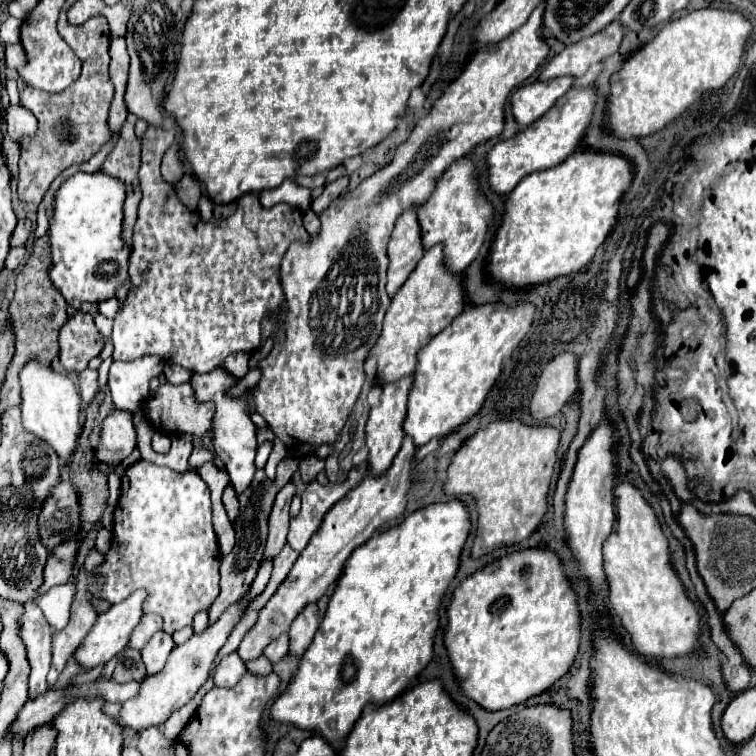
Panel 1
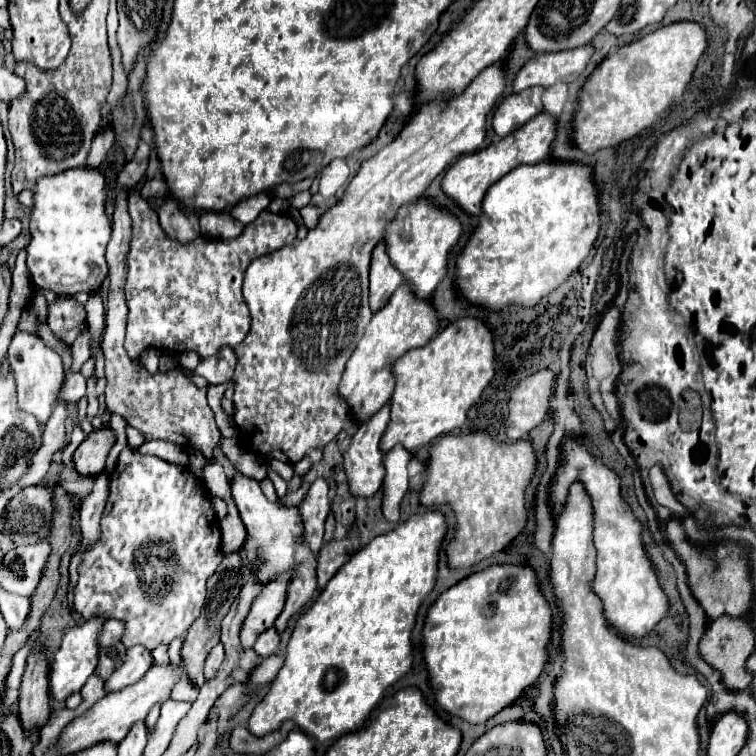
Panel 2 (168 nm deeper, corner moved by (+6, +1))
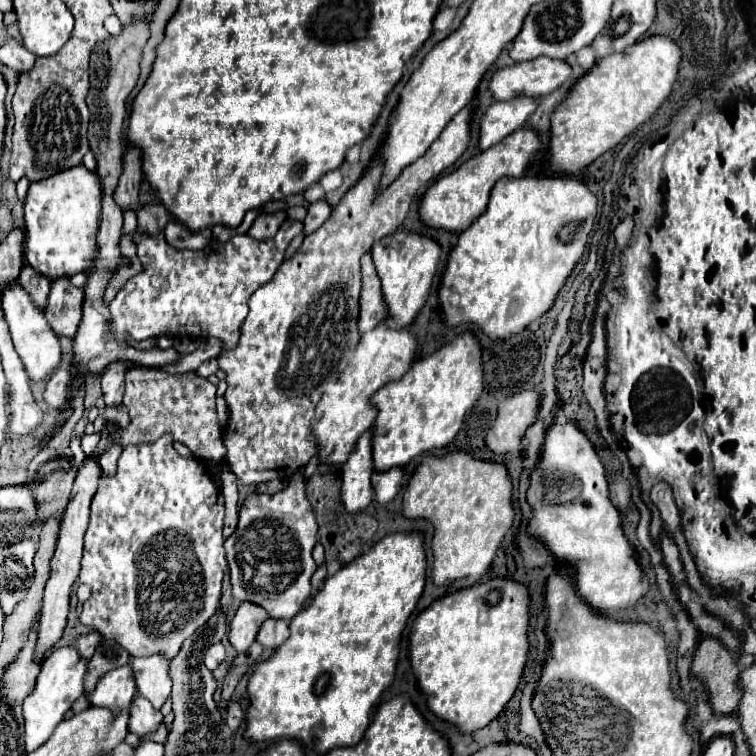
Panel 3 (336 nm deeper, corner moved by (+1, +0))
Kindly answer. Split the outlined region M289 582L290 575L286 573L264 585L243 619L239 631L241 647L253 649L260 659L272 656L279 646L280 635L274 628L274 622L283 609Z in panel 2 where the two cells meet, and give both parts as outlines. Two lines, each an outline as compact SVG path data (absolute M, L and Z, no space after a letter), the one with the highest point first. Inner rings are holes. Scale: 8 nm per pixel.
M283 574L274 582L264 585L261 593L254 598L239 631L241 647L252 649L258 636L267 628L274 627L274 622L285 603L289 582L290 575Z
M274 627L267 628L265 632L258 636L252 649L260 656L260 659L268 658L268 656L272 656L278 648L279 640L280 635L277 633L277 629Z

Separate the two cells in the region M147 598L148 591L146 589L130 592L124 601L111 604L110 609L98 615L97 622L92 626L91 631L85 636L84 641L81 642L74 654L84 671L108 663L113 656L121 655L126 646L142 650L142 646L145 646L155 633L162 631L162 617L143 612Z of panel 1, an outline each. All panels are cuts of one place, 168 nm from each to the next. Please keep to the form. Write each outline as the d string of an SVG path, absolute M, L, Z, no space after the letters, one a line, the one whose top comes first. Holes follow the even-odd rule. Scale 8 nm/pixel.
M146 589L130 592L124 601L111 604L110 609L98 615L97 622L92 626L91 631L85 636L84 641L81 642L74 654L84 671L108 663L117 654L121 655L125 647L128 646L131 634L143 619L143 607L147 598L148 591Z
M144 614L143 619L136 626L128 641L128 648L142 650L149 639L158 631L162 631L162 617L157 614Z

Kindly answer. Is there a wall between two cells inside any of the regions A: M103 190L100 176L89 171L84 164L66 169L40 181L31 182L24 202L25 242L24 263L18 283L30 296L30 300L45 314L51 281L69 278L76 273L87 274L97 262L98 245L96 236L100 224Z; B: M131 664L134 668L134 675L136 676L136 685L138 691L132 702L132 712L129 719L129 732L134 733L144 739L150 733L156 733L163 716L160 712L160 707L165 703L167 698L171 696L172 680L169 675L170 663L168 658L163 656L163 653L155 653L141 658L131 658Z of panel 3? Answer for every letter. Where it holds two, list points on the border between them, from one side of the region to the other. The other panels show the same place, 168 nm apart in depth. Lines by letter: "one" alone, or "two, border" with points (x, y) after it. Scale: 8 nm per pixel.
A: two, border (25, 264), (30, 265), (38, 273), (51, 280)
B: two, border (136, 692), (145, 697), (159, 710)

